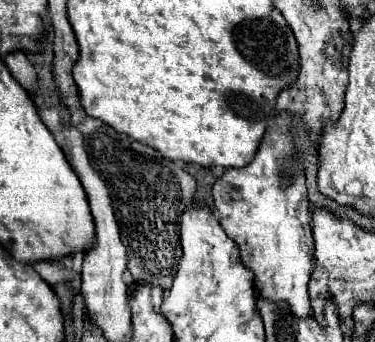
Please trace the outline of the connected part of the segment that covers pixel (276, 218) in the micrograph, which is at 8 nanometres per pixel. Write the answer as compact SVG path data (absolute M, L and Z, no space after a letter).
M285 112L277 114L275 126L267 134L273 144L261 144L249 166L225 170L213 186L213 198L215 208L221 212L221 226L227 236L237 242L241 264L253 272L257 294L269 302L285 302L289 312L297 318L309 318L313 312L307 286L315 270L315 256L305 176L297 170L291 184L283 184L283 178L279 176L281 164L293 154L289 126L291 116Z

